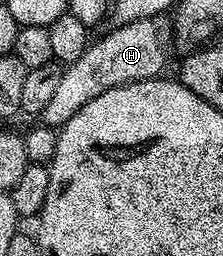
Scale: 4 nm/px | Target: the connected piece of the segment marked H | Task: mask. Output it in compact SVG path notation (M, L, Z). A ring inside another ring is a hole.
M153 17L145 19L137 19L133 23L125 23L124 25L115 25L112 33L107 33L103 38L92 40L88 45L85 55L81 55L81 59L77 59L77 63L66 66L61 75L61 83L57 86L57 92L53 94L53 99L49 99L49 107L45 107L45 111L41 114L42 124L52 127L62 127L69 119L73 119L73 115L77 115L77 111L81 111L81 107L85 107L85 103L89 103L89 99L93 99L97 95L101 95L105 91L109 91L113 87L121 87L127 85L130 81L148 81L151 77L160 76L167 65L167 49L169 53L169 45L162 41L163 29L159 26L160 22Z

